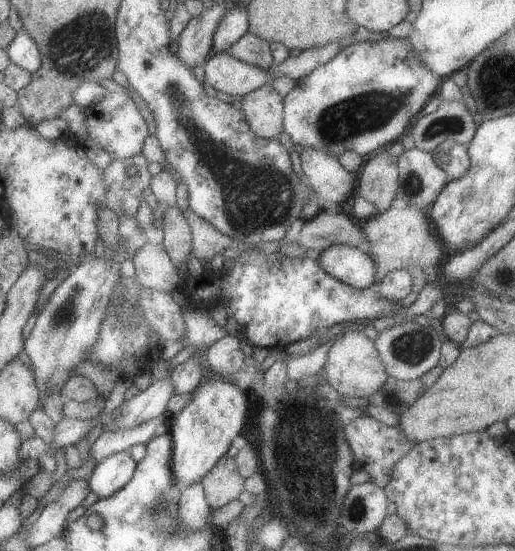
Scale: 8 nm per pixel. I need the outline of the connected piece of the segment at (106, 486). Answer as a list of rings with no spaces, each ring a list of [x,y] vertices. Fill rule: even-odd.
[[[130,450],[112,454],[99,462],[89,479],[89,486],[99,499],[109,498],[132,481],[136,470],[136,460]]]

